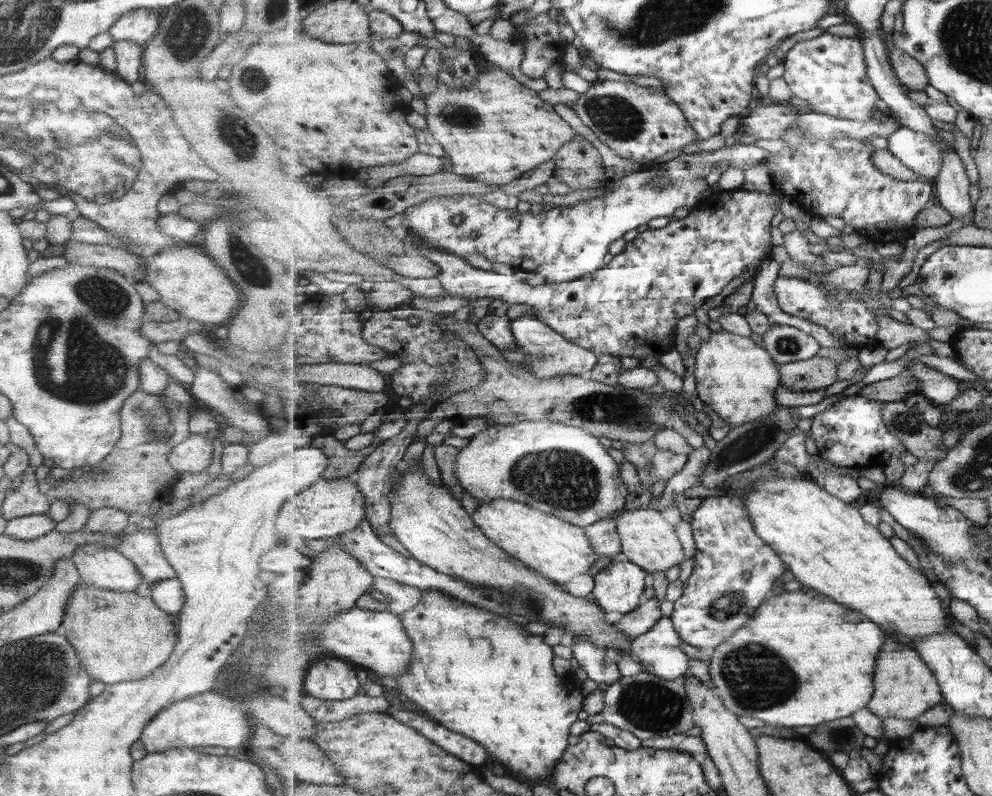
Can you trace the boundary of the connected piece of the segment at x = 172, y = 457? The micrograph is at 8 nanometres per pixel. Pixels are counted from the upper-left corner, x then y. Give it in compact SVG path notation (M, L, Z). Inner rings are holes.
M189 433L167 453L166 461L177 473L196 473L205 469L211 457L212 435Z

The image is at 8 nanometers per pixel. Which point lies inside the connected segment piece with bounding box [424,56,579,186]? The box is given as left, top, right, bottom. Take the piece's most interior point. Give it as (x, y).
(494, 130)

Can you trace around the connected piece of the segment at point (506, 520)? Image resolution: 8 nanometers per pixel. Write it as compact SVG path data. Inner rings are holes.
M498 498L479 505L472 517L491 540L522 560L527 568L541 572L553 582L571 582L579 574L589 574L599 558L586 528L541 512L524 502Z

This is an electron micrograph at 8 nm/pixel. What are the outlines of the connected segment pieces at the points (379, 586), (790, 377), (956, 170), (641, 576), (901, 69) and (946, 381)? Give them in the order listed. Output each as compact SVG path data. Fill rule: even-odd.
M375 577L372 588L382 596L389 597L387 608L392 614L402 616L403 613L423 605L422 589L415 586L401 584L386 577Z
M815 355L809 360L798 360L797 362L788 362L779 365L782 375L782 382L793 392L819 391L827 386L835 384L838 380L837 366L830 358Z
M955 150L947 152L933 185L936 202L946 208L953 219L961 220L963 226L975 226L976 205L969 196L971 182L963 160Z
M633 561L611 563L595 577L597 587L594 588L593 597L604 611L629 615L641 605L641 596L645 592L645 584L647 584L645 576L647 576L646 570L640 565L634 564Z
M895 47L889 53L889 60L901 84L910 90L925 90L929 77L924 64Z
M922 363L913 364L911 370L920 384L918 392L936 404L948 404L961 394L964 382L945 375L945 372L939 372Z

